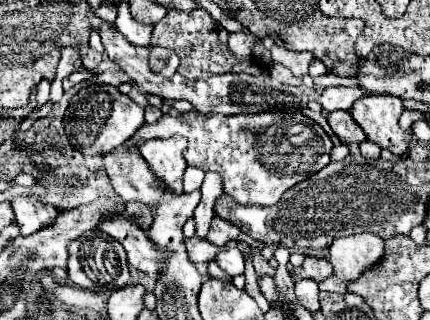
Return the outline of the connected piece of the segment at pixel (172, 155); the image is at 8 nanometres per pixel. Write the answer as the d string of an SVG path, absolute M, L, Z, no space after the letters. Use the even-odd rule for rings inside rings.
M171 136L171 138L153 138L139 146L139 154L147 160L149 168L157 178L161 178L167 188L173 192L183 190L183 172L187 168L183 150L187 148L187 138Z

